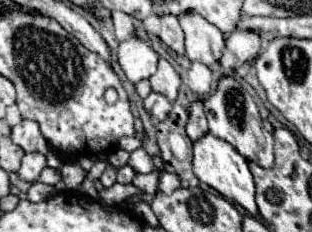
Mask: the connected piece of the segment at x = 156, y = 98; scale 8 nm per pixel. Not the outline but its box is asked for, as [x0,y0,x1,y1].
[145,92,171,120]

